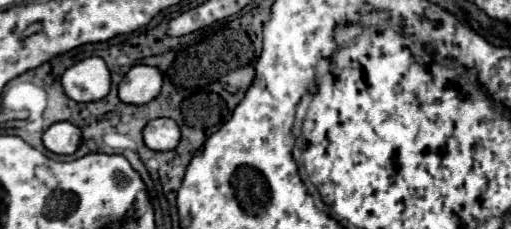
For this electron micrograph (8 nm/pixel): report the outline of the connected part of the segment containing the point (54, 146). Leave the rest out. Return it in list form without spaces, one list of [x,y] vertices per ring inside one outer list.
[[[55,122],[43,132],[43,144],[53,154],[73,154],[81,142],[81,130],[71,122]]]

